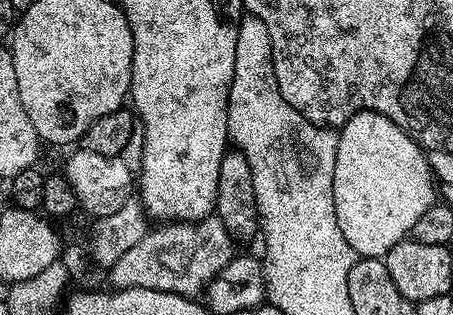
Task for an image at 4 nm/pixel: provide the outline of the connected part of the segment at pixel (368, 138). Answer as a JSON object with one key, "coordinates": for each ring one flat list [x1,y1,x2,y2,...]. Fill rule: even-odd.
{"coordinates":[[365,109,356,115,352,115,352,119,348,119,340,127,338,146,336,147,335,174,332,178,332,199,335,200,336,222,339,223,340,231,343,232,344,239,348,241,349,247,352,247,352,251,358,257,385,258,386,252,392,247,396,247,396,243,407,240,412,227,416,223,416,219,420,219,420,215,424,215,424,211,428,211,428,207,436,204,434,185,436,186,436,178,433,171,430,170,426,150,421,149,399,125,392,123,392,119]]}

